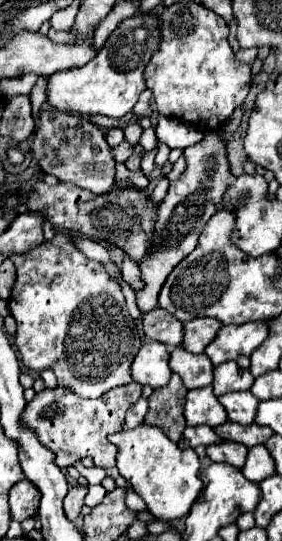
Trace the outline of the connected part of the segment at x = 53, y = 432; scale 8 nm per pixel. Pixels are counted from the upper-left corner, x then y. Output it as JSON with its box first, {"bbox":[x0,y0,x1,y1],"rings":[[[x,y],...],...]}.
{"bbox":[21,383,141,469],"rings":[[[139,383],[109,389],[99,399],[81,399],[67,387],[43,389],[41,393],[35,395],[33,401],[27,403],[21,419],[25,421],[25,427],[33,429],[39,441],[57,455],[55,463],[59,467],[69,467],[75,465],[81,457],[91,457],[97,467],[111,469],[115,467],[115,457],[119,449],[107,439],[107,435],[123,429],[125,413],[139,397],[141,397]]]}

